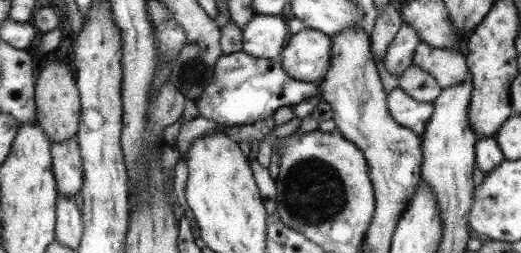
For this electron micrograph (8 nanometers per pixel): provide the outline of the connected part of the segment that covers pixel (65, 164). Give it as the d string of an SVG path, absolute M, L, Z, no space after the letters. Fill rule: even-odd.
M77 137L53 143L50 146L51 170L58 196L72 198L82 190L83 171Z

